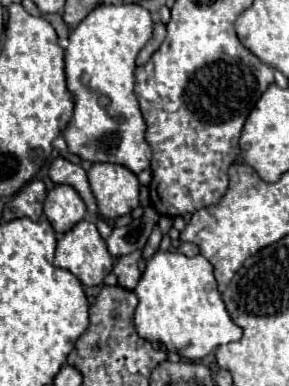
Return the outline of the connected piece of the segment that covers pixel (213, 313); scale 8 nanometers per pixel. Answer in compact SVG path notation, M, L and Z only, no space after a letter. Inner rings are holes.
M156 251L146 263L134 293L138 297L134 319L138 335L148 341L162 341L168 351L176 351L184 359L204 359L216 347L242 337L242 329L228 315L216 289L212 263L202 255L186 257L182 253Z

